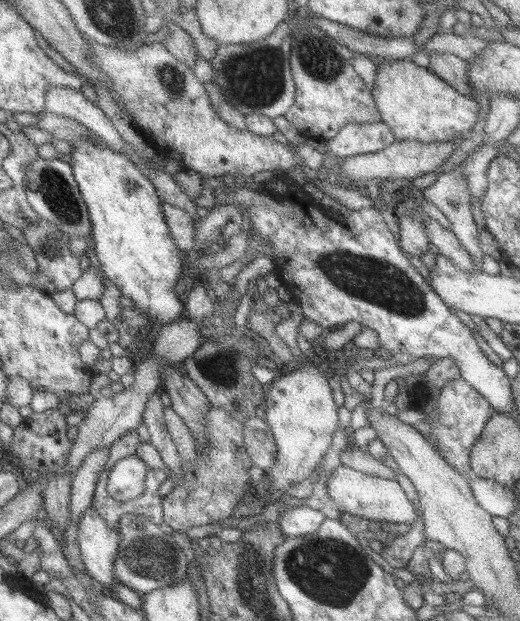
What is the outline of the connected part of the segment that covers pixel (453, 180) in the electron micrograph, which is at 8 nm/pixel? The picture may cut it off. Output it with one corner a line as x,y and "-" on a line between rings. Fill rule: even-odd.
461,164
447,173
438,173
435,182
417,192
421,199
435,206
451,224
450,232
472,257
477,269
481,266
481,250
478,246
479,231
472,219
470,197

